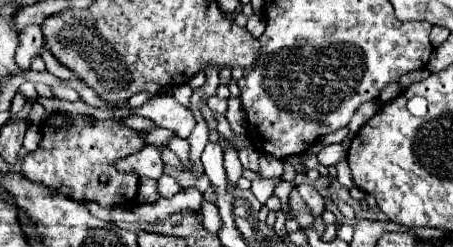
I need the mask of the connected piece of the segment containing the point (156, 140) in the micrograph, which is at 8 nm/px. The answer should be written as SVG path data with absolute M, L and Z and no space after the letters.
M155 128L151 132L143 132L147 144L167 144L171 138L175 138L175 132L167 132L167 128Z

